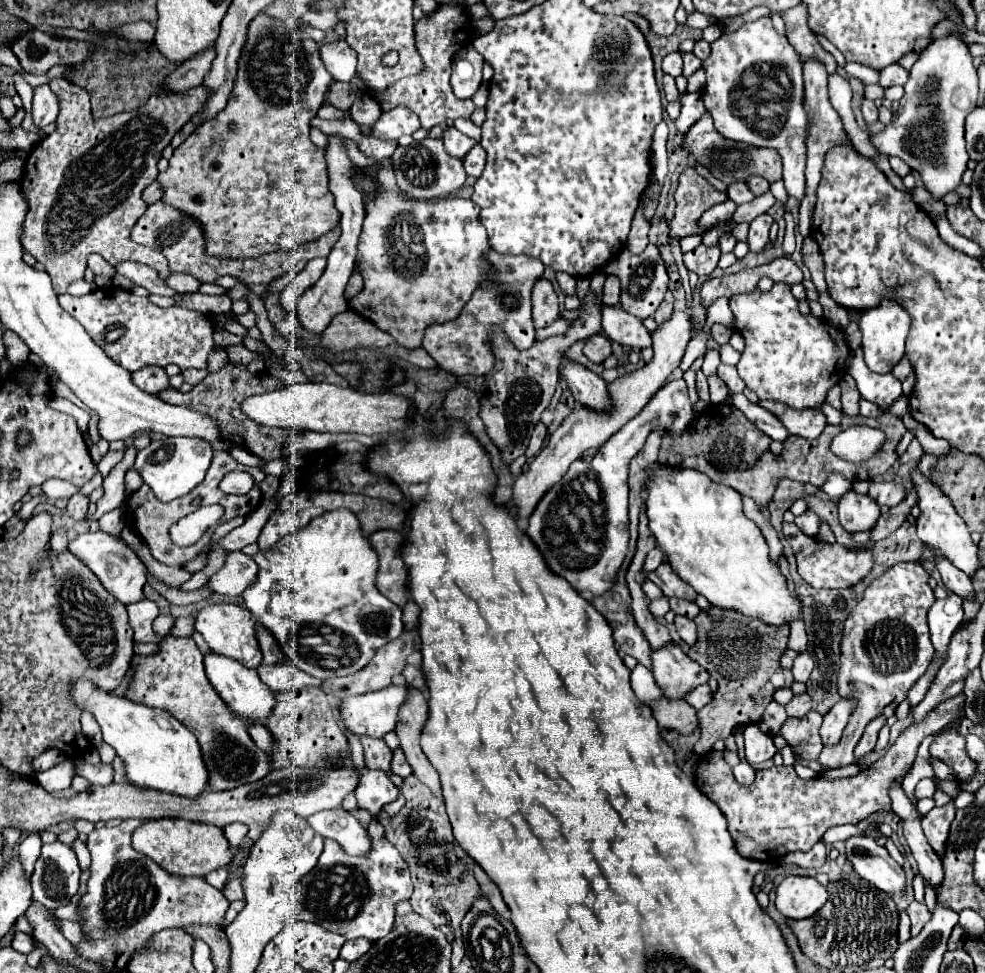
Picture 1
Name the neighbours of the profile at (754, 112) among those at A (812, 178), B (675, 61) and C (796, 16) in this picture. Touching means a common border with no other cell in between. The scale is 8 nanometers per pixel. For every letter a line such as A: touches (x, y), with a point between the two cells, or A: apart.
A: touches (806, 132)
B: apart
C: touches (793, 47)

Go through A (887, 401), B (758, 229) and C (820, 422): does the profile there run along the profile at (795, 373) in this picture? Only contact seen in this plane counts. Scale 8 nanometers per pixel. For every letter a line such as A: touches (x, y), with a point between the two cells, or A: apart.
A: touches (845, 361)
B: apart
C: touches (789, 406)

